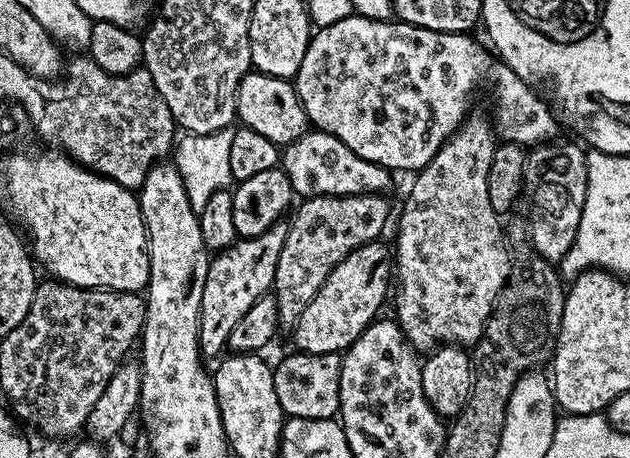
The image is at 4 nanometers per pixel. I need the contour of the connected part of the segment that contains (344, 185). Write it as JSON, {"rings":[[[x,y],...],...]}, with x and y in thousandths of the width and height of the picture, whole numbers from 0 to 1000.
{"rings":[[[490,282],[471,310],[463,310],[448,328],[448,369],[460,393],[465,417],[478,434],[500,432],[505,424],[602,424],[614,417],[624,382],[611,367],[592,354],[575,349],[543,306],[524,297],[516,284]]]}

